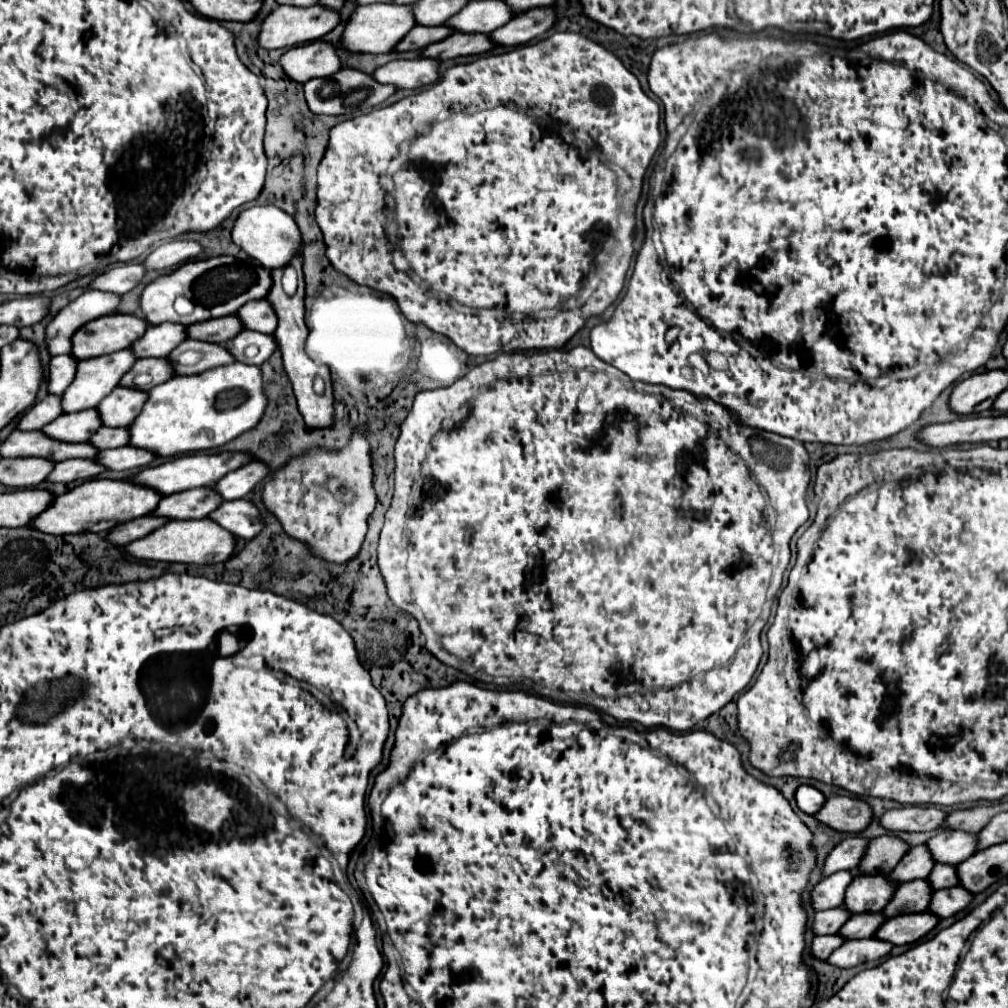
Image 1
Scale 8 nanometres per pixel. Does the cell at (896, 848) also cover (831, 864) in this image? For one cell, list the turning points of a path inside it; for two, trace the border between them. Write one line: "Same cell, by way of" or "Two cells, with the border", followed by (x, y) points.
Two cells, with the border (859, 872), (858, 869), (860, 868), (862, 857), (864, 857), (864, 855), (866, 854), (866, 849), (868, 849), (869, 844), (872, 842), (872, 840)

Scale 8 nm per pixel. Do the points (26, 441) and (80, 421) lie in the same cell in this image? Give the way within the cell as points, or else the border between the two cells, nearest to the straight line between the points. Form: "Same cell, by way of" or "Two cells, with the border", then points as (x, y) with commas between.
Two cells, with the border (42, 430), (48, 437), (54, 438), (55, 440), (62, 440), (66, 443), (85, 443), (89, 441)

